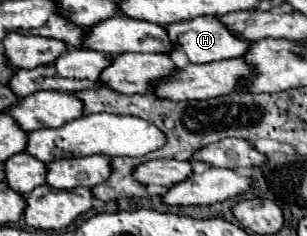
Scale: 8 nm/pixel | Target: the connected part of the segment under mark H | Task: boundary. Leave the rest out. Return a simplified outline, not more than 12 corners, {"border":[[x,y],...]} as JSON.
{"border":[[214,16],[170,24],[194,64],[240,58],[254,44]]}

